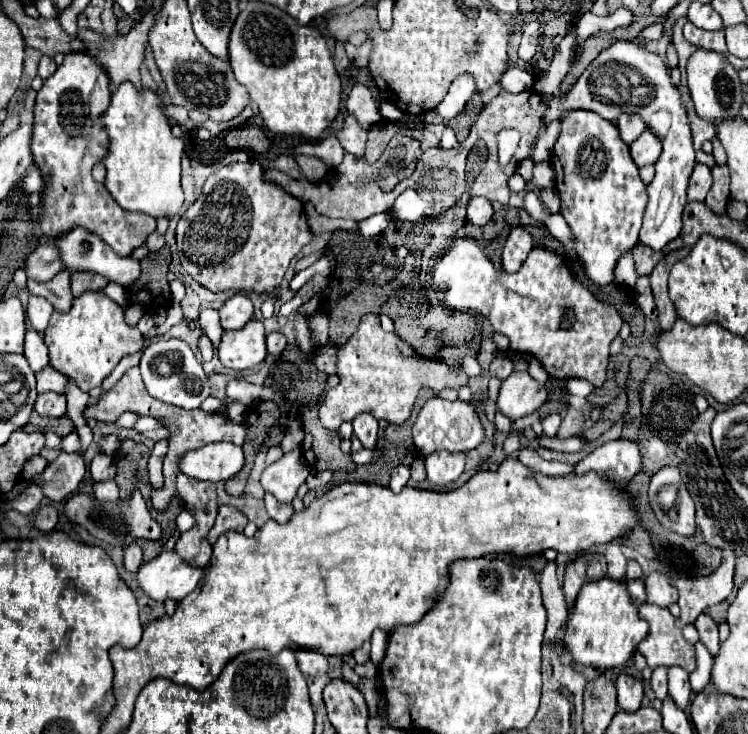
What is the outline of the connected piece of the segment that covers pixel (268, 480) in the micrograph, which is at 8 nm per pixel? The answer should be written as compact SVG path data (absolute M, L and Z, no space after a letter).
M300 450L284 454L274 464L266 466L262 472L262 486L270 492L278 502L292 502L298 486L304 484L306 476L310 474L308 462Z

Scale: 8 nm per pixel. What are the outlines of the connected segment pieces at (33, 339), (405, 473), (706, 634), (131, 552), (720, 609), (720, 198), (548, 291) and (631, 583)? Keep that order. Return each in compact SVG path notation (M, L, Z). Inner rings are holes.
M28 330L26 334L26 344L24 344L24 356L34 372L44 368L48 364L48 350L42 340L42 334L36 330Z
M398 466L394 472L392 472L392 478L390 478L390 488L392 492L400 492L406 484L410 482L410 470L406 466Z
M700 614L694 622L698 634L700 634L700 642L708 648L708 652L712 656L716 656L718 648L720 648L720 642L718 642L718 626L716 622L708 616L708 614Z
M130 544L124 548L124 568L128 572L136 572L142 564L142 550L138 544Z
M728 598L726 602L722 602L722 604L718 604L718 606L708 608L706 612L708 612L716 622L724 622L724 620L726 620L726 608L730 606L730 602L732 602L732 598Z
M712 166L712 188L706 196L706 206L716 214L726 214L730 200L730 174L726 166Z
M455 238L450 248L444 250L442 266L438 262L438 276L444 280L444 294L448 298L450 306L456 308L476 308L476 312L490 320L492 328L510 340L510 348L522 354L530 354L538 358L544 366L544 370L552 378L586 378L592 386L602 386L608 372L608 356L610 356L610 342L618 334L622 326L620 312L600 302L584 284L578 282L578 278L572 274L566 260L546 248L534 248L530 256L526 258L524 266L516 274L508 274L504 270L496 270L494 264L484 256L482 249L472 239ZM564 314L570 316L570 324L564 326Z
M632 578L632 580L626 580L626 586L628 586L628 592L634 594L636 598L640 598L642 602L646 600L646 594L644 594L644 582L640 578Z

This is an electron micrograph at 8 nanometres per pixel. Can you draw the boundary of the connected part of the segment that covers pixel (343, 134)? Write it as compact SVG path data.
M348 115L344 120L343 128L337 133L337 138L346 152L354 154L356 158L362 158L369 129L362 128L354 116Z

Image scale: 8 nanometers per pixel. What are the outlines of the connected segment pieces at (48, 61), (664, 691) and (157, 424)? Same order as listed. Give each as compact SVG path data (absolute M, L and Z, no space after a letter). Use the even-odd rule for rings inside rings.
M42 56L40 66L38 66L38 74L40 74L40 78L46 80L46 78L50 78L54 72L56 72L56 62L54 62L52 58L48 58L48 56Z
M654 668L654 674L650 678L650 684L652 684L652 690L656 694L656 698L664 700L668 696L668 668Z
M144 416L137 421L137 423L133 426L133 428L140 433L144 433L147 430L163 428L164 426L165 423L163 420Z

